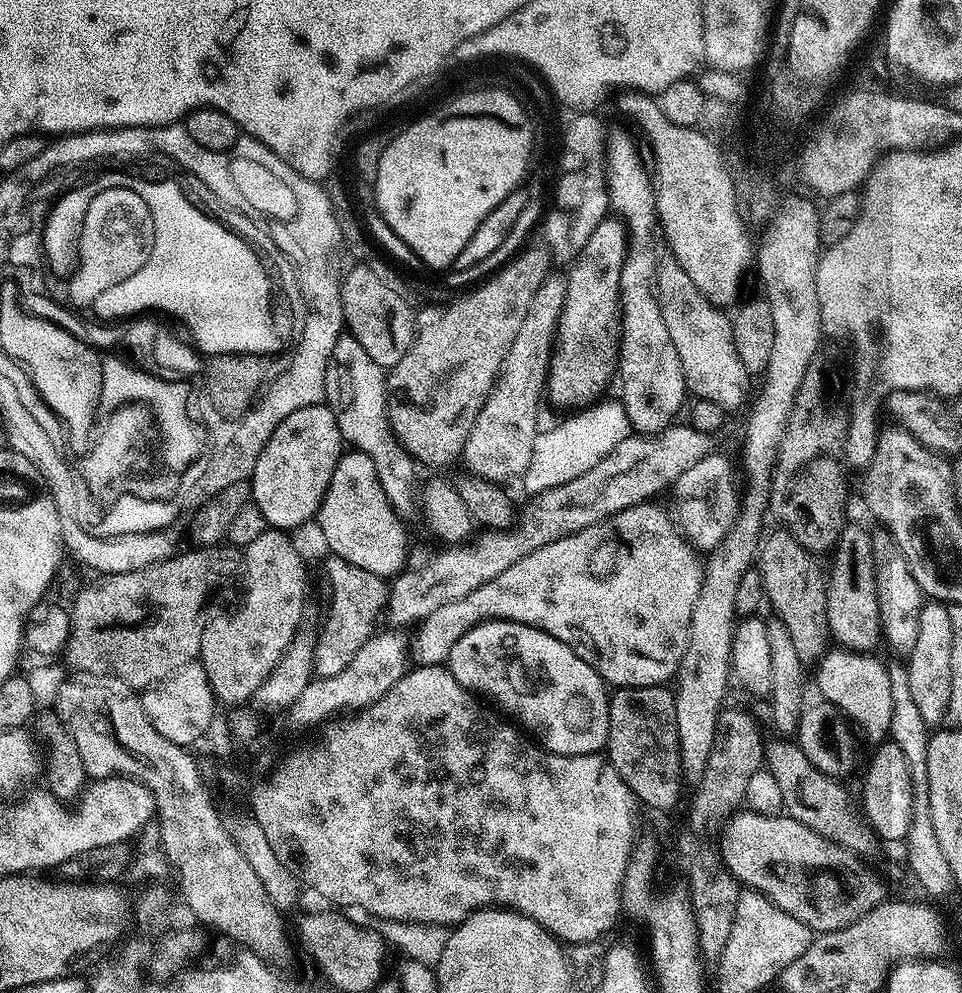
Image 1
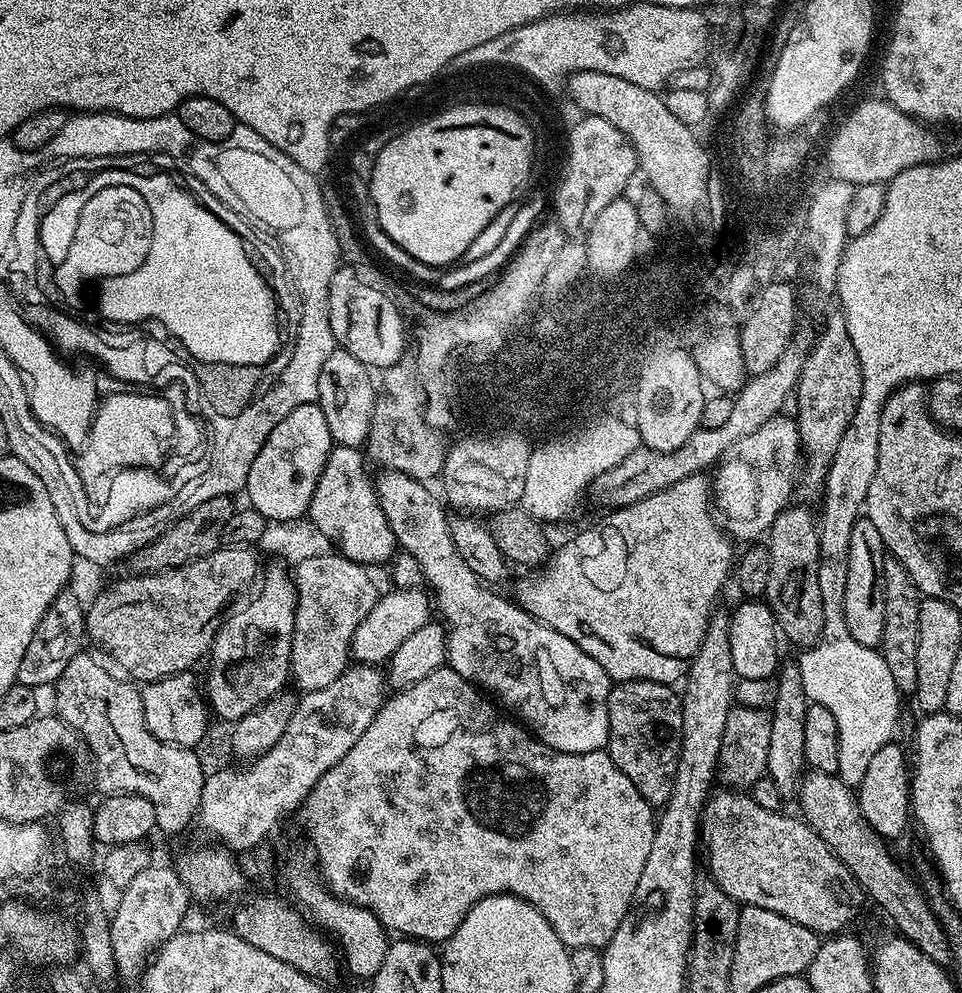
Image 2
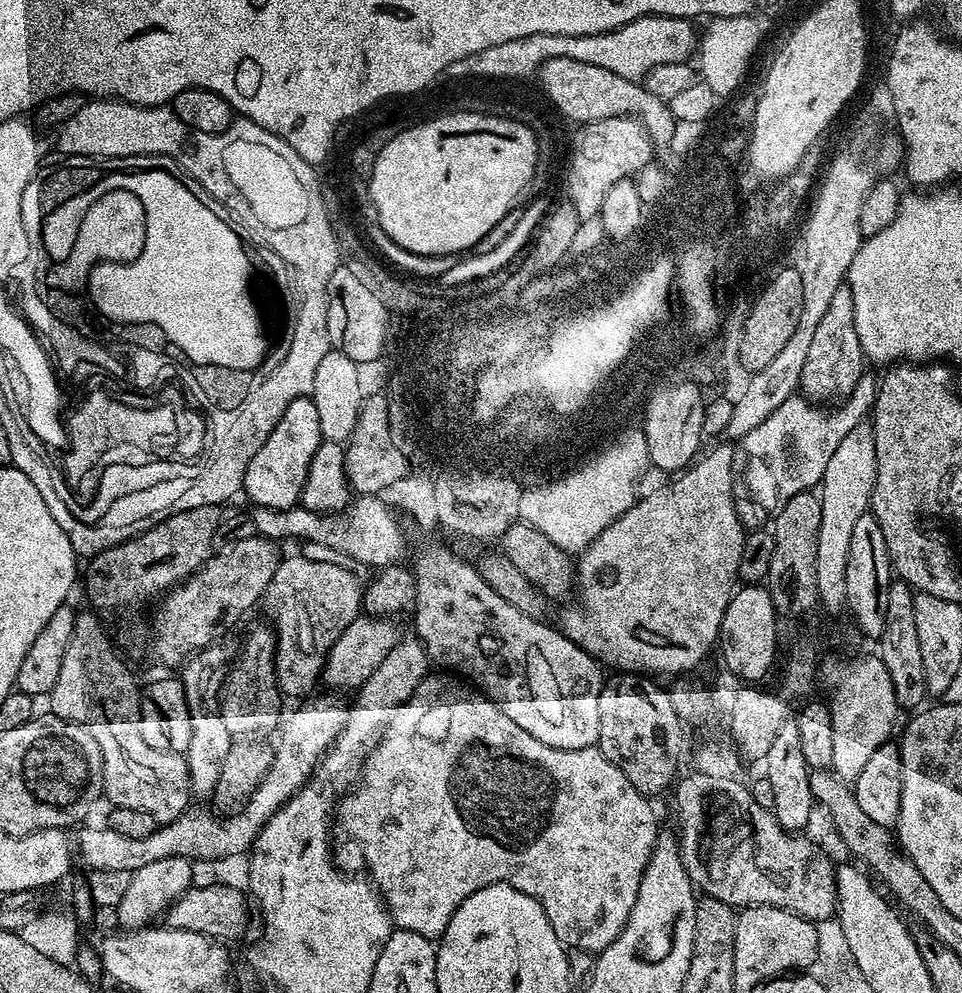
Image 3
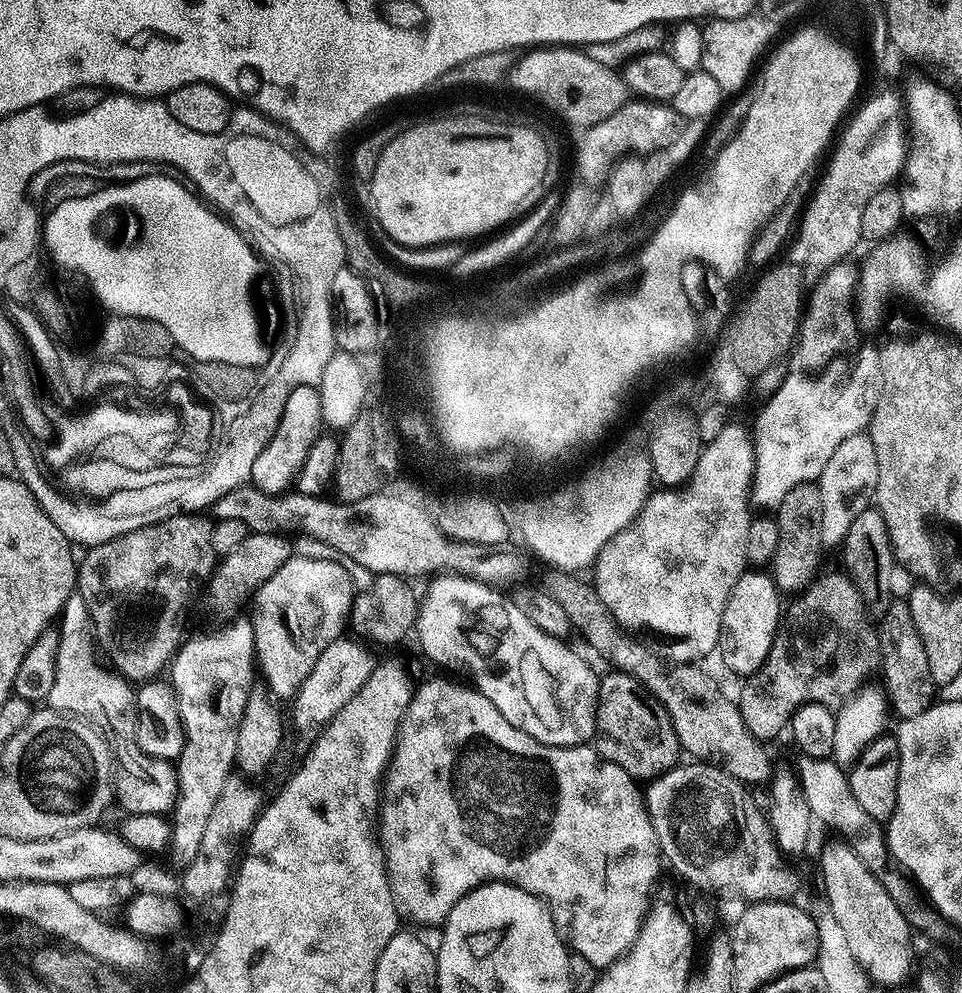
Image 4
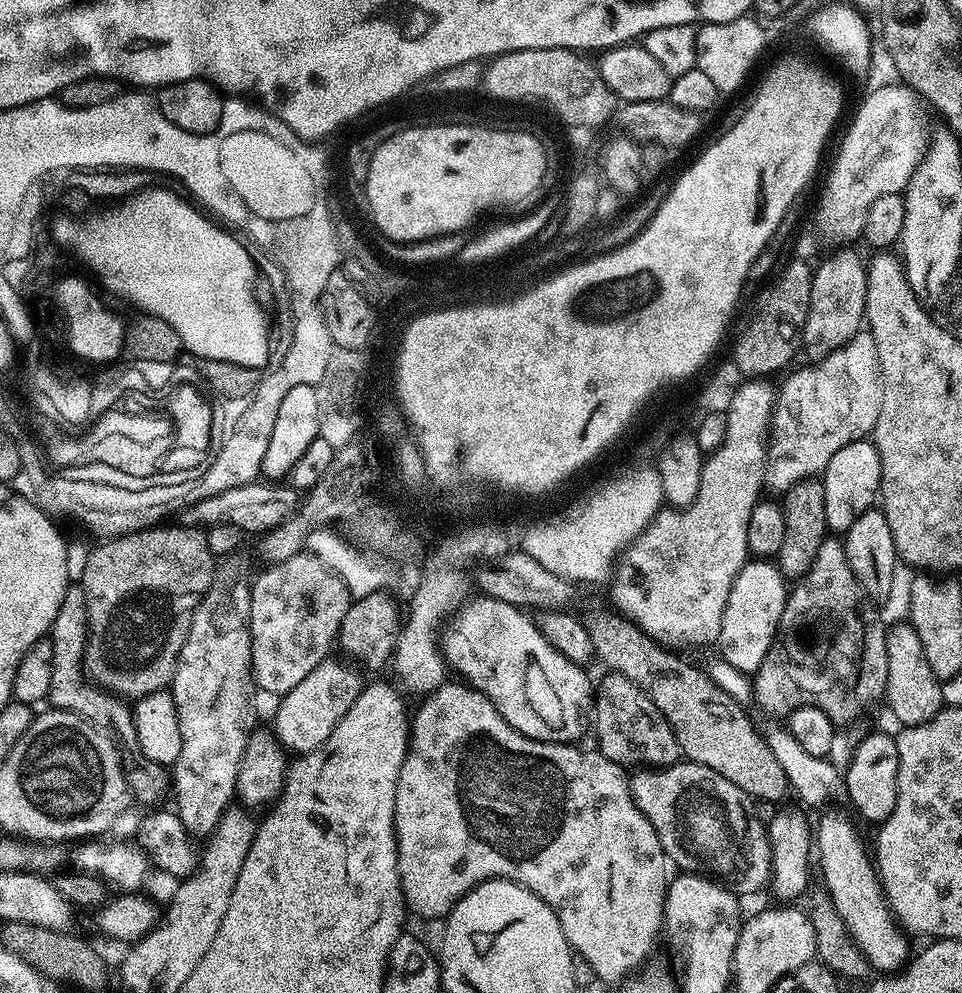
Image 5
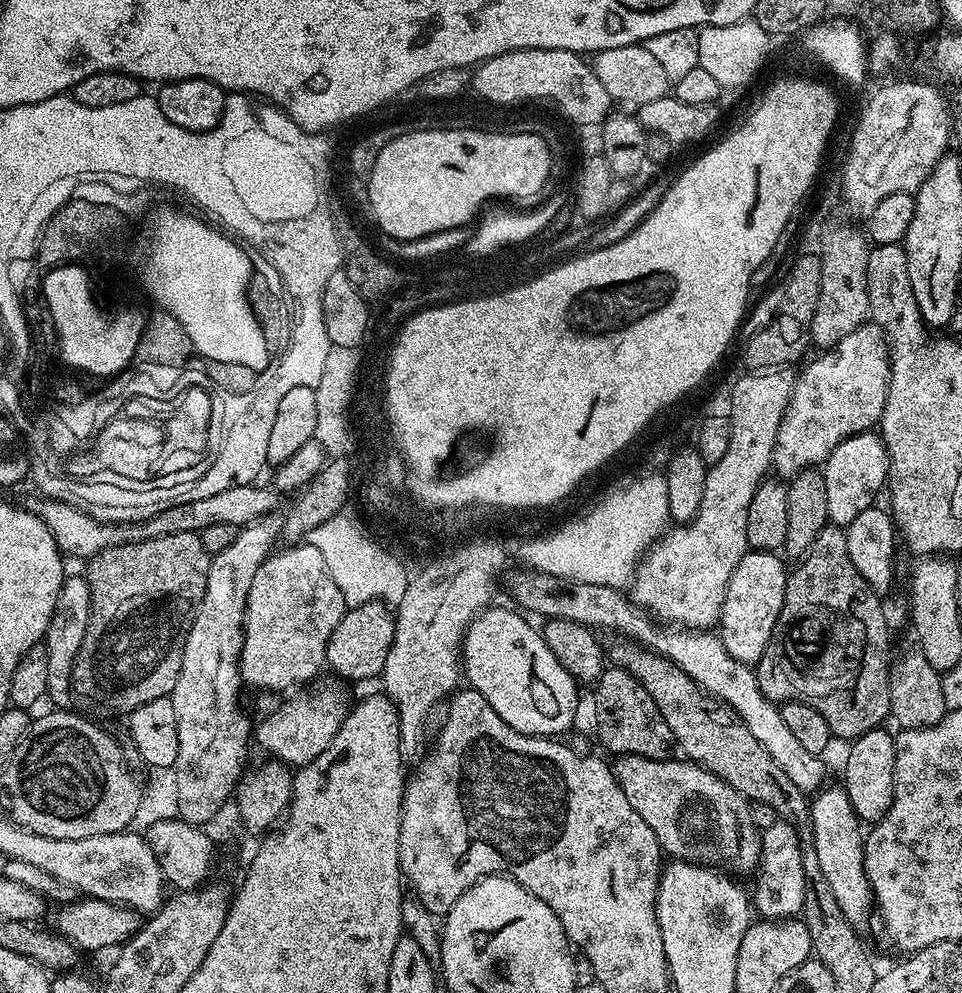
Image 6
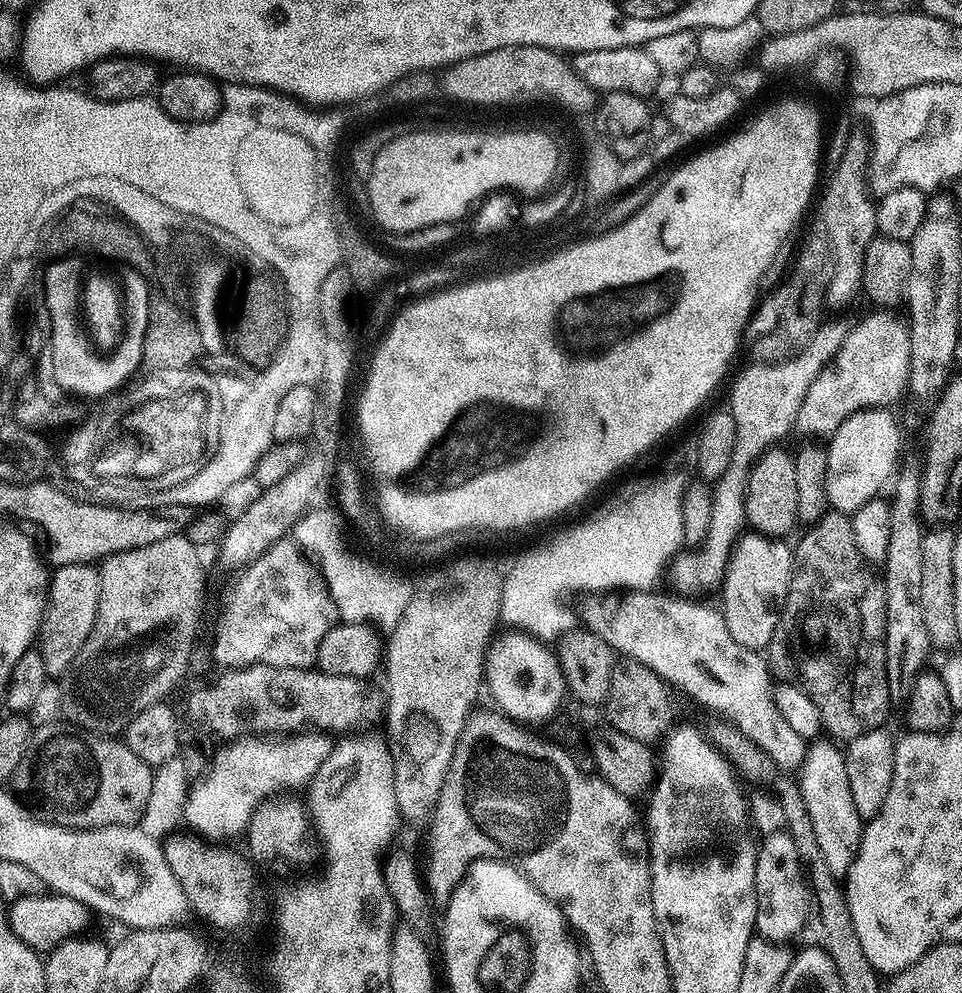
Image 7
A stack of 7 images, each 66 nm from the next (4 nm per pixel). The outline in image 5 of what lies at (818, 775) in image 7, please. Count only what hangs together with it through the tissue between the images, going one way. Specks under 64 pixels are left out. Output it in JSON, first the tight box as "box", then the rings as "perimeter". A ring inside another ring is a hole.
{"box":[814,817,910,974],"perimeter":[[[822,817],[820,825],[817,823],[814,828],[814,848],[818,856],[820,852],[820,872],[824,875],[823,887],[830,894],[838,914],[842,916],[846,930],[852,935],[852,940],[860,948],[860,953],[864,955],[865,960],[875,971],[877,968],[877,973],[880,974],[892,974],[903,969],[910,956],[908,940],[903,936],[905,933],[890,907],[890,901],[882,887],[877,869],[871,859],[868,861],[868,856],[864,853],[857,834],[850,828],[849,822],[844,818]]]}

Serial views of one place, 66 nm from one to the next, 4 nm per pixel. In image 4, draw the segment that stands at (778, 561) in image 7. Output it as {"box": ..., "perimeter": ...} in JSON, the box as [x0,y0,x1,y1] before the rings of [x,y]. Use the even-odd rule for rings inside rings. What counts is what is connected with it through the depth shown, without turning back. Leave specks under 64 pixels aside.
{"box":[718,570,782,678],"perimeter":[[[748,570],[738,578],[734,590],[730,590],[730,598],[726,602],[726,610],[722,610],[722,626],[720,627],[720,643],[718,656],[724,659],[724,664],[732,672],[737,672],[740,678],[747,678],[758,671],[766,662],[773,644],[777,643],[776,627],[782,624],[782,604],[780,608],[781,589],[776,587],[775,580],[764,570]]]}

